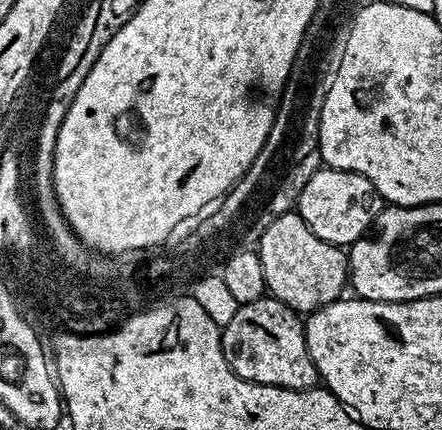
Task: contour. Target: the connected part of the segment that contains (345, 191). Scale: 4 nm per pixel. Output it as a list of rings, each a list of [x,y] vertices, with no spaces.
[[[321,168],[301,191],[297,212],[299,217],[321,239],[330,245],[350,247],[354,241],[368,236],[378,216],[383,212],[385,202],[369,179],[359,173],[340,169]]]

